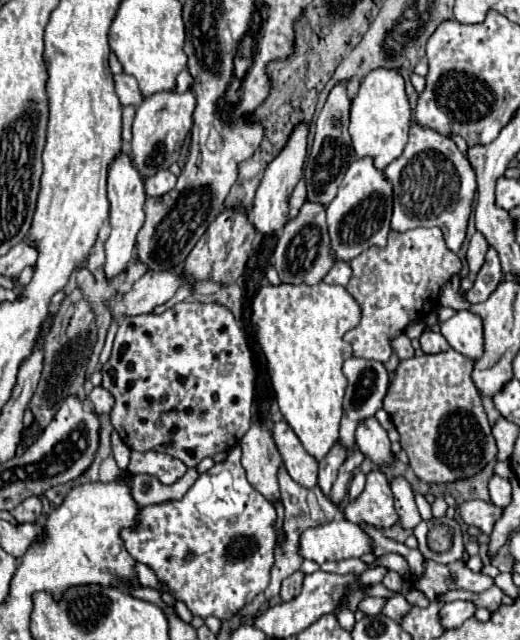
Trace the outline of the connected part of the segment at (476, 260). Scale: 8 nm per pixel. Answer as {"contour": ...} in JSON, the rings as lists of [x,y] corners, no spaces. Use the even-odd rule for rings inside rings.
{"contour":[[[475,233],[469,241],[469,249],[467,249],[467,263],[469,263],[469,277],[461,279],[461,293],[465,293],[467,289],[471,289],[477,271],[481,269],[483,261],[485,261],[485,253],[487,253],[489,245],[487,241],[483,241],[483,233]]]}

